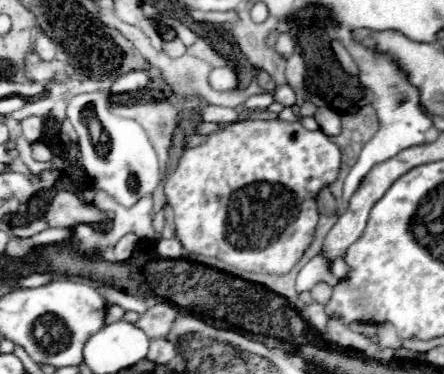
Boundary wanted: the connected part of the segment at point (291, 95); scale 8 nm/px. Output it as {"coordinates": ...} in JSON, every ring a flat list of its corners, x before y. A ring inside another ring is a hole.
{"coordinates":[[288,85,278,87,278,89,274,91,274,101,280,103,280,105,294,105,294,101,296,101,296,93,294,93,294,89,290,89]]}

